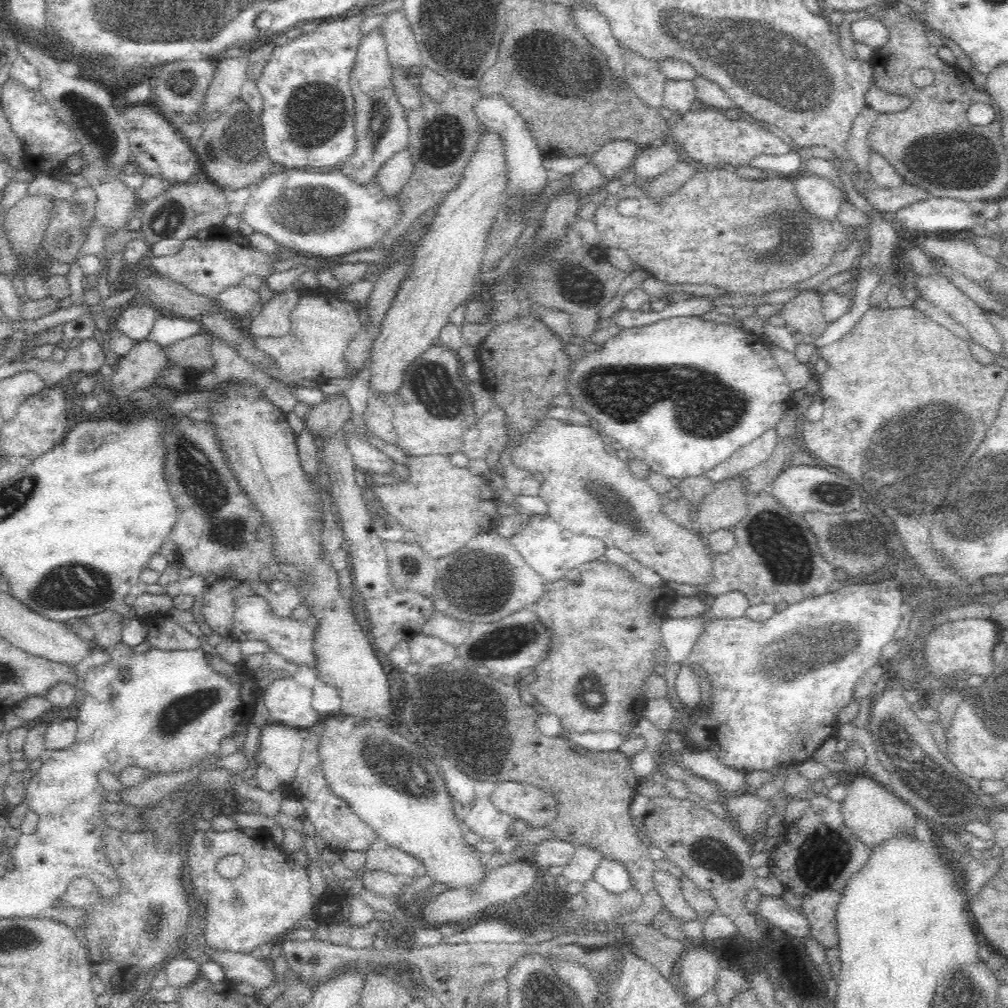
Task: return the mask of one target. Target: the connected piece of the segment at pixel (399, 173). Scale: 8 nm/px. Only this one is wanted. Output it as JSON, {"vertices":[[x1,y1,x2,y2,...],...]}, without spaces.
{"vertices":[[408,150,392,156,392,160,388,160,384,164,384,168,380,168,378,172,378,192,382,192,382,196,386,200,396,200,404,186,408,184,412,176,412,158,408,154]]}

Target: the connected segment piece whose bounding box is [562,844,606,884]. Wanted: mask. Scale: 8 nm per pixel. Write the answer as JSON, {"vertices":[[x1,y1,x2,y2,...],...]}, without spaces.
{"vertices":[[576,844,576,854,566,866,562,866,562,876,568,878,568,882,584,884,586,880,594,878,594,872,598,870,602,860,606,858,600,852,592,850,586,844]]}

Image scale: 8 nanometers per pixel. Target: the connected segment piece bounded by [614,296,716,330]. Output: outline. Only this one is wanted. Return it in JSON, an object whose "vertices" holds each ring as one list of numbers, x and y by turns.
{"vertices":[[690,296,690,298,682,298,676,304,664,308,662,312,628,312,628,310,622,310,614,318,614,326,630,330,630,328,640,328,640,326,660,322,660,320,670,320,670,318,690,318,690,316,700,318,700,316,716,310,716,306,712,306,712,302,714,300,710,300,710,298]]}

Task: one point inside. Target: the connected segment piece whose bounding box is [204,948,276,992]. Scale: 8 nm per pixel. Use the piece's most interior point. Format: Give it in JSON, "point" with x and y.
{"point":[258,973]}

